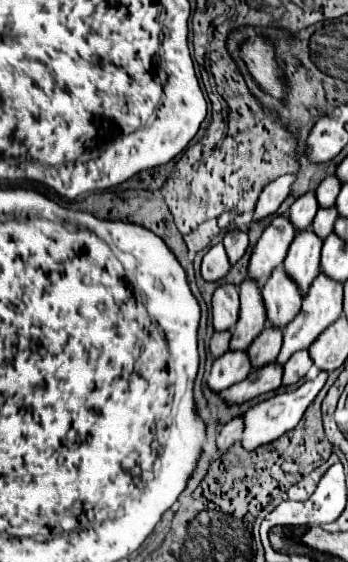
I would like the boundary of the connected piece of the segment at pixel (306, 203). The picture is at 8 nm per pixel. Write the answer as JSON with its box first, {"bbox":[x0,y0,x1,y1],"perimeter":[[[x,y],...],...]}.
{"bbox":[286,193,318,231],"perimeter":[[[308,193],[308,195],[302,195],[300,199],[294,201],[294,205],[286,213],[286,217],[294,225],[296,231],[306,231],[312,227],[312,219],[314,219],[316,211],[318,211],[318,207],[316,207],[314,193]]]}

